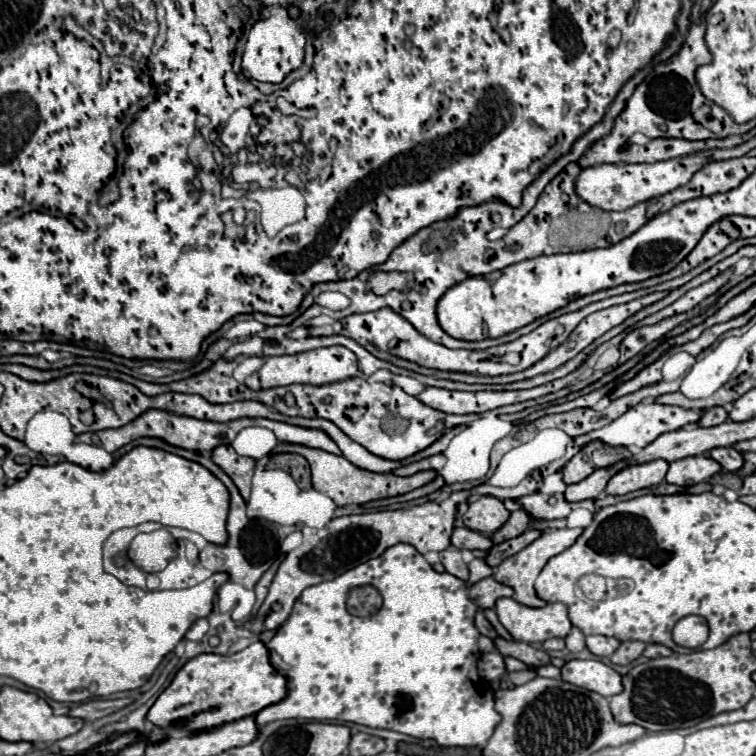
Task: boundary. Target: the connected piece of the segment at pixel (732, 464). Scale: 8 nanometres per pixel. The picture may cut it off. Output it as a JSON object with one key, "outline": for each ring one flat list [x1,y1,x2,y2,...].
{"outline":[[726,446,726,448,716,448,716,450,710,450,708,452,710,458,714,458,716,462,720,462,722,468,726,468,728,472,736,472,740,466,742,466,742,454,738,450,734,450,732,446]]}

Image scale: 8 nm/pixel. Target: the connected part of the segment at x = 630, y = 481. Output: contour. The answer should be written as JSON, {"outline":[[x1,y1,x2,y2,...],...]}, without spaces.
{"outline":[[652,460,652,462,628,466,608,480,606,494,628,494,640,488,654,488,658,482,664,480,666,470,668,470,668,462,664,460]]}

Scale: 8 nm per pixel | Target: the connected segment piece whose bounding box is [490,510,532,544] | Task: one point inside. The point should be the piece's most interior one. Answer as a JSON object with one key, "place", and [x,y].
{"place":[518,522]}

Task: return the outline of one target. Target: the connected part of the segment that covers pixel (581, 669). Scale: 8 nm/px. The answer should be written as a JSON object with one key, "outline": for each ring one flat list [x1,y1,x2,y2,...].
{"outline":[[568,660,560,668,560,674,564,682,598,692,602,696,614,696,622,692,620,674,600,660]]}

